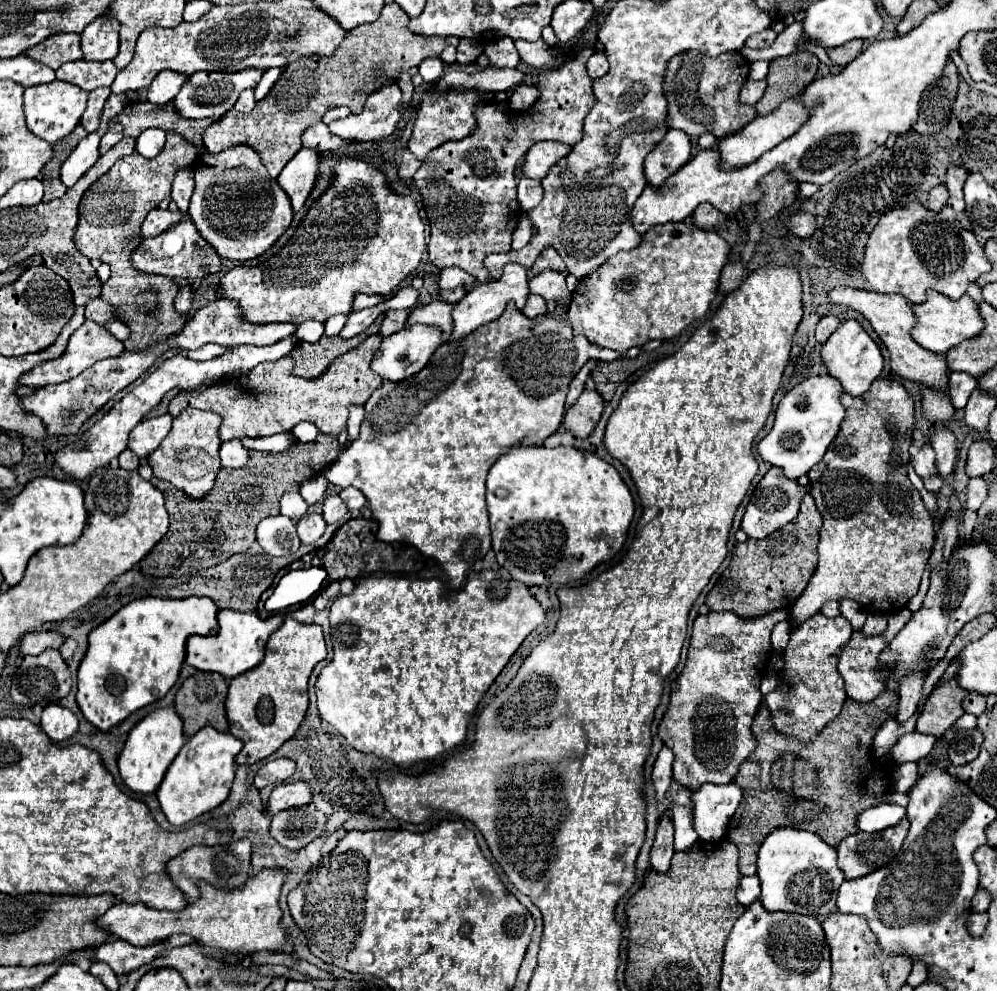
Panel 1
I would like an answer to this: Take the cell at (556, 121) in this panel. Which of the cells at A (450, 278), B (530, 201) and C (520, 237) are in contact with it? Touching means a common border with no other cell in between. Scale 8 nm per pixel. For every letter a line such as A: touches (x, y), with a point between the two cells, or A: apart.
A: touches (461, 268)
B: touches (516, 197)
C: touches (514, 230)

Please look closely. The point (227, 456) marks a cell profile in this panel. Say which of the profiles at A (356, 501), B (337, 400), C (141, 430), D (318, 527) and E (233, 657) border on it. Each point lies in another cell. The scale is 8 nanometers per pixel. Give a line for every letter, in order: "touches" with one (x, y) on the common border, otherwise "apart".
A: apart
B: touches (231, 439)
C: apart
D: apart
E: apart

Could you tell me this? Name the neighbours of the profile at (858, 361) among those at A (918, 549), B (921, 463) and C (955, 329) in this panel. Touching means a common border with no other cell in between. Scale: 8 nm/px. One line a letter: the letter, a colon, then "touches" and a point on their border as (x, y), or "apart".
A: touches (863, 393)
B: apart
C: apart

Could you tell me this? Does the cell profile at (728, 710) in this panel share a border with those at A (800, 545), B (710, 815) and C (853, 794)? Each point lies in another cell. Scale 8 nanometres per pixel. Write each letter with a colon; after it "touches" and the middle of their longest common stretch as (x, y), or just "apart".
A: touches (747, 617)
B: touches (712, 783)
C: touches (754, 739)

